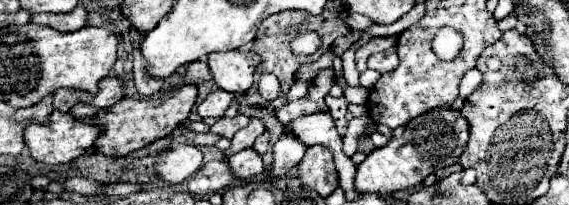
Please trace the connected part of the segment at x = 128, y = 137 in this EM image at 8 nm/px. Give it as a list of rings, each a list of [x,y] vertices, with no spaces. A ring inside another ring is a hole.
[[[183,85],[181,89],[175,91],[173,97],[169,97],[165,101],[123,97],[111,109],[95,109],[95,107],[77,103],[71,109],[71,115],[75,119],[81,119],[83,123],[99,125],[103,129],[101,135],[95,141],[97,153],[103,153],[103,155],[109,155],[109,157],[123,157],[123,155],[129,155],[131,151],[137,151],[137,149],[149,145],[155,139],[161,139],[161,137],[169,135],[177,125],[185,123],[185,119],[189,117],[189,111],[195,105],[195,101],[197,101],[197,85]]]

